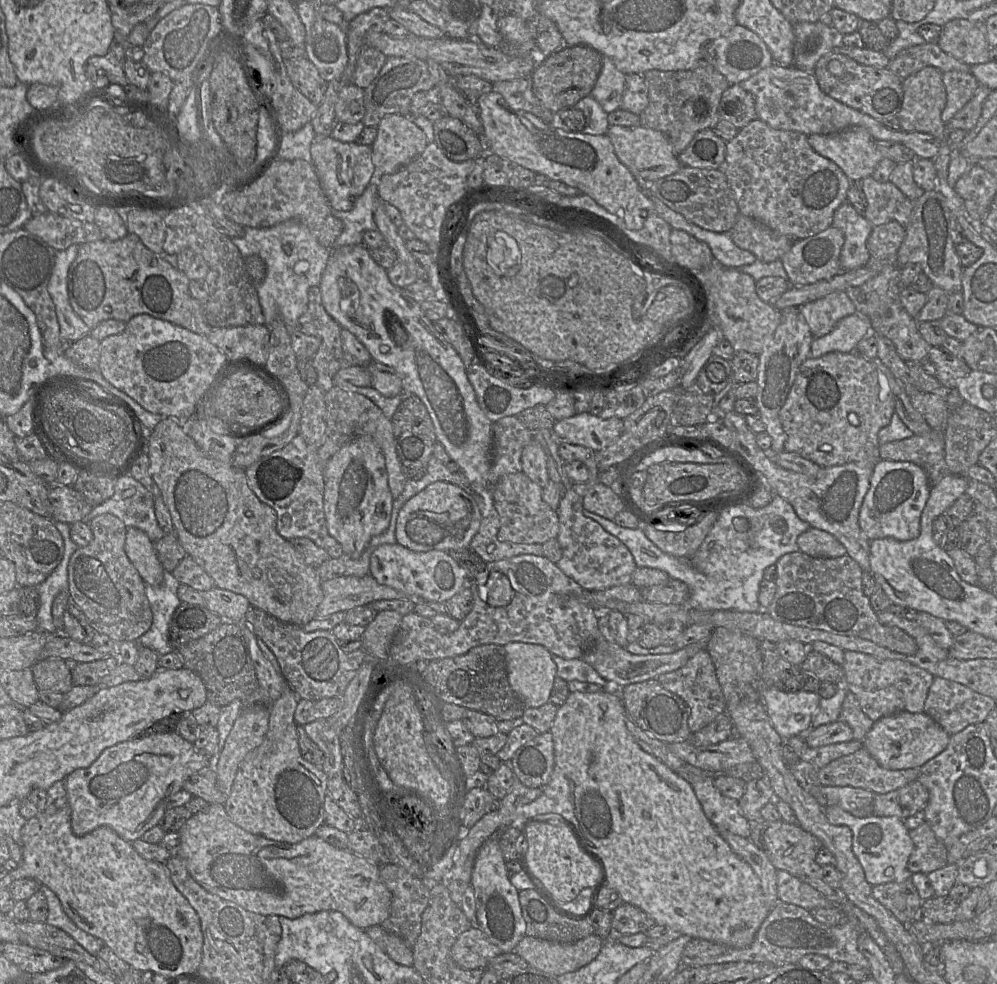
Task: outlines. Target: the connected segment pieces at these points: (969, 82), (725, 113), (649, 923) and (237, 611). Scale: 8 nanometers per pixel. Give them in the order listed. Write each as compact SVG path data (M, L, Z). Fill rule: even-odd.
M948 71L942 76L946 90L946 105L941 117L946 124L970 101L980 84L971 72Z
M732 84L723 92L718 115L738 129L757 119L754 96L739 84Z
M622 903L612 912L611 927L614 935L646 933L655 925L655 921L648 914L629 903Z
M217 587L202 592L202 595L207 609L223 621L239 623L245 620L245 614L250 607L245 596Z

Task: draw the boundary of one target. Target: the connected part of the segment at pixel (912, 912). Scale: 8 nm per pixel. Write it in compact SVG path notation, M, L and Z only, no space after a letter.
M909 874L900 882L873 886L872 895L900 922L906 925L920 918L923 901Z

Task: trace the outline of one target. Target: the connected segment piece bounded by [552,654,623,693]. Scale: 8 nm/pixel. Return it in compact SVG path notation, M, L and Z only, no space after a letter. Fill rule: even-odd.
M554 654L552 659L557 666L556 675L566 682L577 680L597 684L603 687L603 691L609 693L617 693L619 688L623 688L605 680L591 665L581 659L563 659Z

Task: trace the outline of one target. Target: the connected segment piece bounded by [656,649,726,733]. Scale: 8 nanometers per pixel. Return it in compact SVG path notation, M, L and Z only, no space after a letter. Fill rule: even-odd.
M706 649L699 650L681 668L661 674L656 679L665 689L680 696L688 704L690 708L688 727L692 733L701 730L718 715L726 712L723 691L712 658Z

